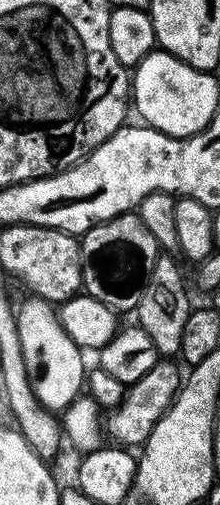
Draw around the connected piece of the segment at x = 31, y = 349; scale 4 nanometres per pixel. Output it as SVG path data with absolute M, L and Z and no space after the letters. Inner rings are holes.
M28 299L20 311L18 310L18 332L25 371L37 401L45 407L52 407L52 404L64 407L77 400L79 393L76 392L86 385L85 354L64 330L57 310L49 302Z

